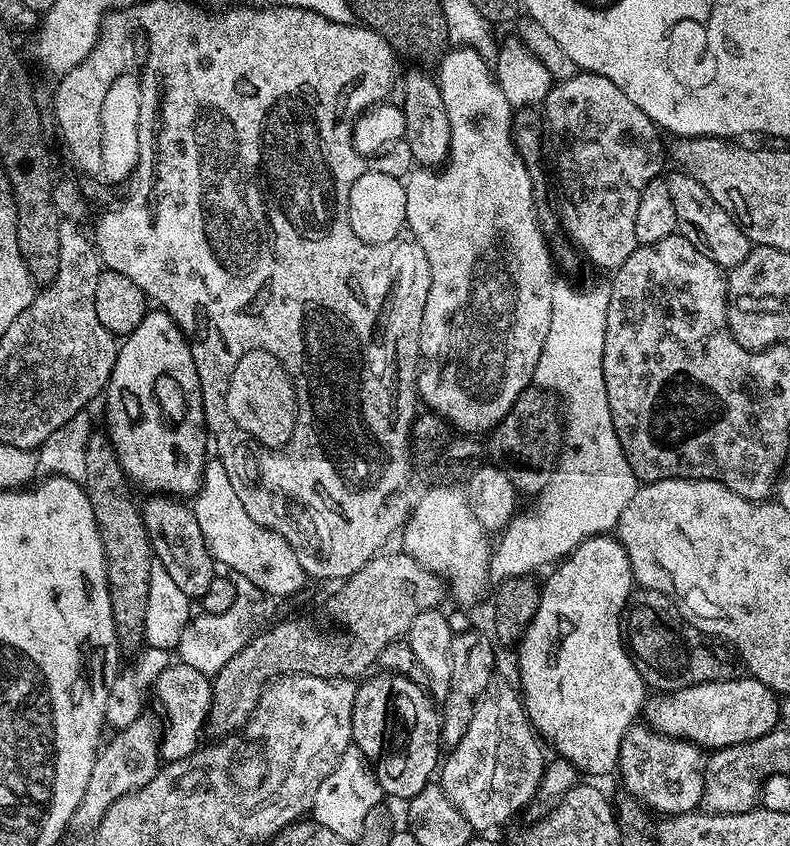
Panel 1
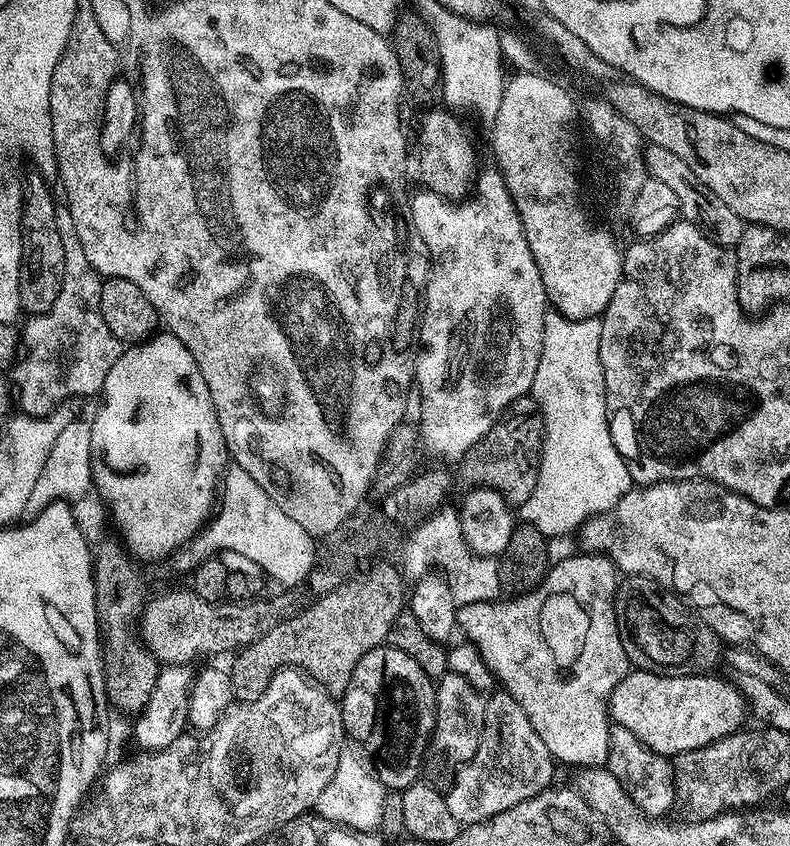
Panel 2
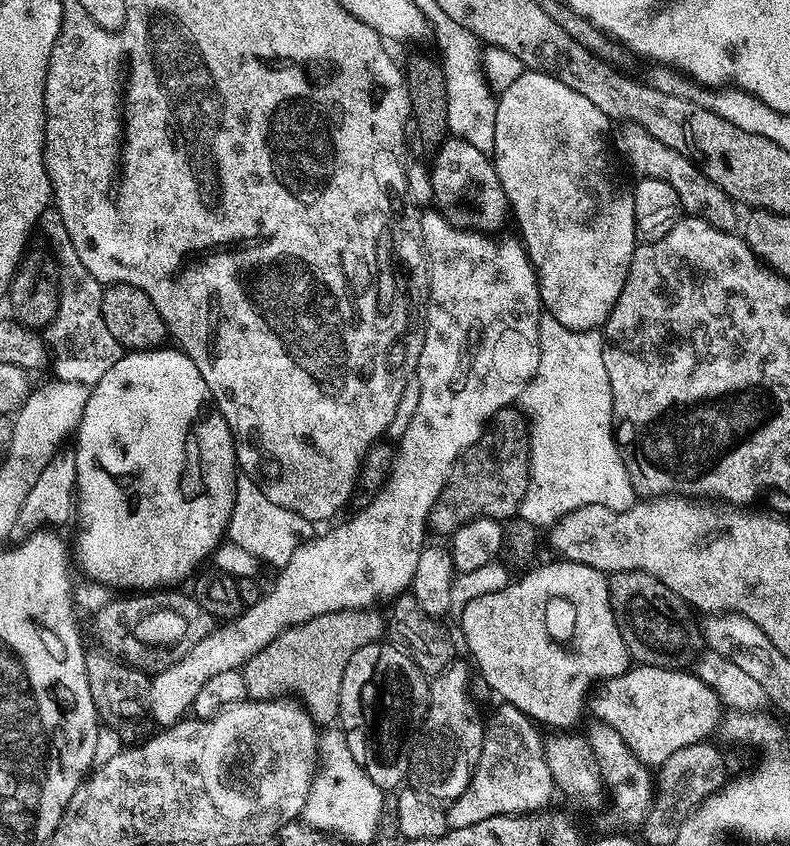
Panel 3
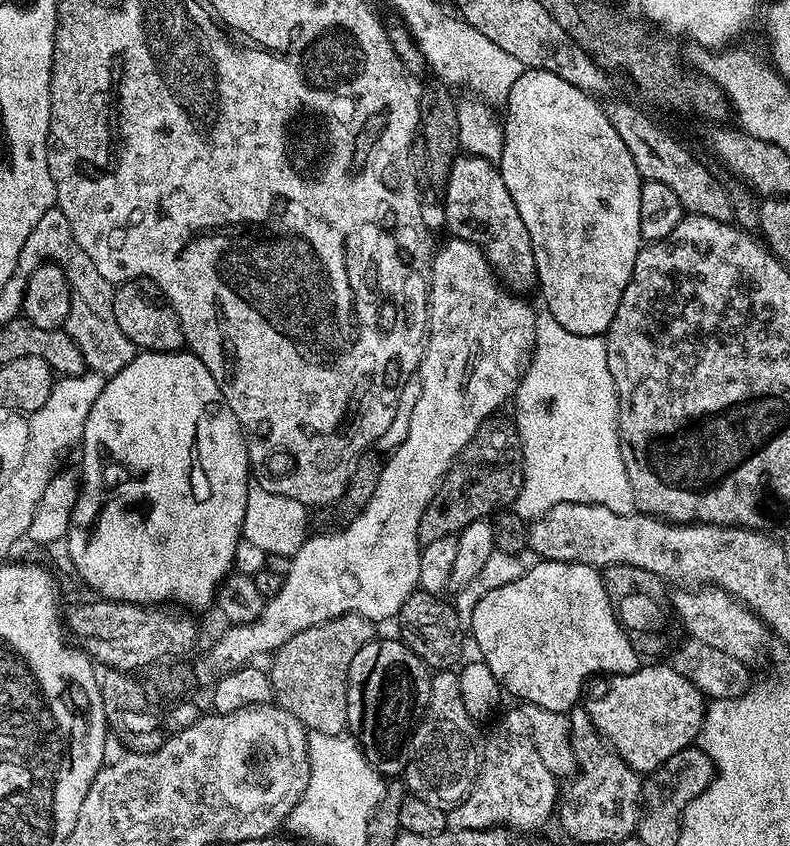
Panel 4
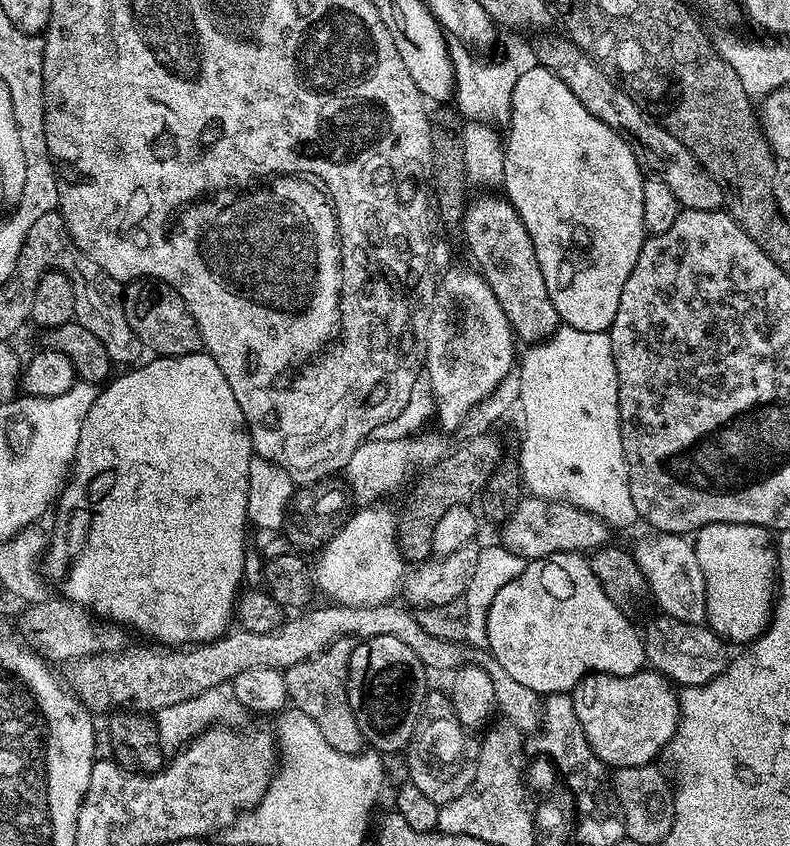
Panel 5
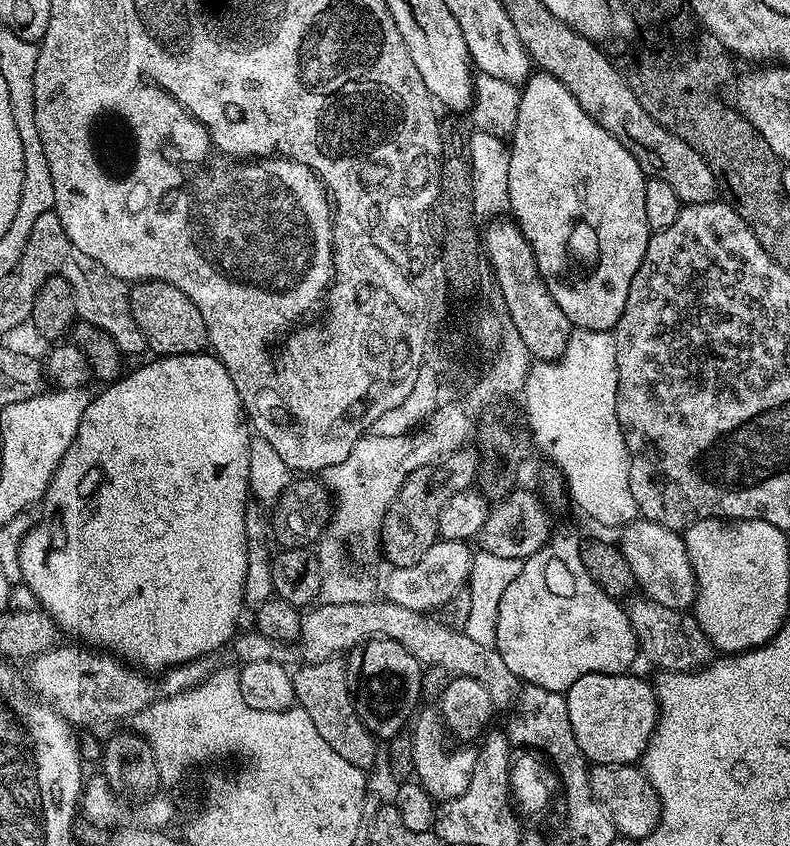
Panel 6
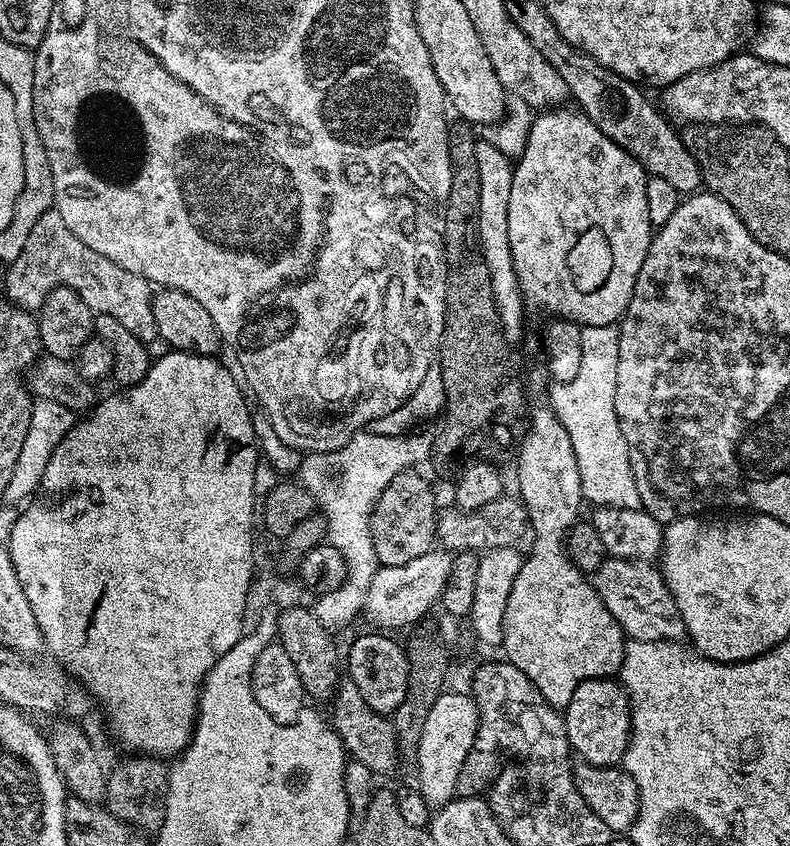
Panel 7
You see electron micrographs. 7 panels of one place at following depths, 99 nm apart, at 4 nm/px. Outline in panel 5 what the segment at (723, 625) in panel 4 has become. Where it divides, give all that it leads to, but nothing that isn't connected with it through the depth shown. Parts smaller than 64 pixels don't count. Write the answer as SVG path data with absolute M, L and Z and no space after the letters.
M674 532L648 534L634 555L648 583L651 599L661 608L669 620L687 624L704 624L706 620L706 586L702 578L702 566L698 566L696 545L687 535Z

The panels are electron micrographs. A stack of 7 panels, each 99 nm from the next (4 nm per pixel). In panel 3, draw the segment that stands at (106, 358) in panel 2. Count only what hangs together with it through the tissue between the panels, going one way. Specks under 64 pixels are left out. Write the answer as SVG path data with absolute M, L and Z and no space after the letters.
M55 206L48 207L42 217L42 228L52 236L57 264L60 265L60 301L58 314L43 329L44 343L50 353L50 368L56 371L55 379L66 382L96 384L114 362L122 355L122 349L114 334L110 334L102 318L102 294L105 285L96 281L78 258L78 251L71 244L70 234Z

